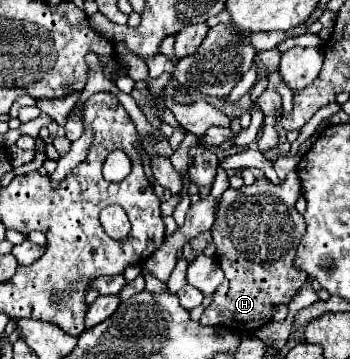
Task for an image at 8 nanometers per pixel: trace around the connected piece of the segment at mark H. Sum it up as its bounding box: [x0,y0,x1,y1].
[203,177,307,333]

